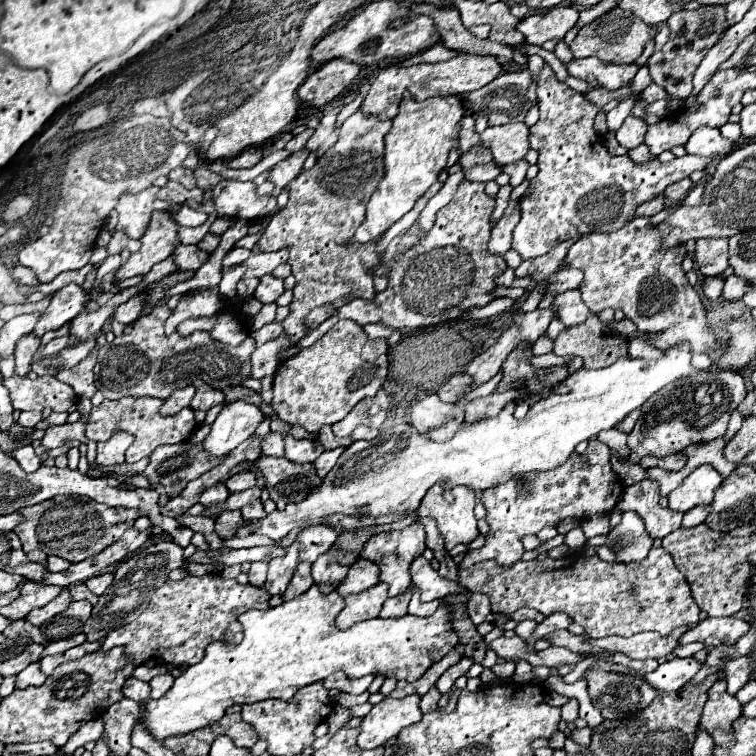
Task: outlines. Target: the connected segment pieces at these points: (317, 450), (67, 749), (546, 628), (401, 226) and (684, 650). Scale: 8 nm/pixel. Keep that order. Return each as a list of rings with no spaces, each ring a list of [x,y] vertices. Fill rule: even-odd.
[[[286,435],[284,445],[286,445],[284,457],[288,457],[294,463],[314,463],[324,453],[324,447],[314,439],[294,439]]]
[[[92,719],[88,723],[84,723],[84,727],[80,727],[80,731],[76,731],[76,735],[72,735],[72,739],[68,739],[68,743],[62,747],[64,753],[74,753],[78,747],[82,747],[88,741],[96,741],[104,731],[102,719]]]
[[[552,613],[552,615],[548,615],[538,627],[536,627],[536,631],[534,631],[534,635],[532,635],[532,639],[528,641],[528,645],[534,645],[534,641],[538,641],[538,639],[542,639],[542,637],[546,637],[548,633],[552,633],[552,631],[558,631],[558,629],[568,629],[568,625],[572,623],[572,619],[568,617],[568,615],[564,615],[564,613]]]
[[[436,181],[436,183],[434,183],[434,185],[432,185],[432,187],[430,187],[430,189],[428,189],[428,191],[426,191],[426,193],[424,193],[424,195],[422,195],[418,201],[416,201],[416,205],[412,207],[412,211],[408,211],[408,213],[406,213],[406,215],[404,215],[400,221],[396,221],[396,223],[394,223],[394,225],[392,225],[392,227],[386,231],[384,239],[378,243],[378,251],[380,251],[380,253],[384,253],[384,251],[386,251],[388,243],[390,243],[390,241],[392,241],[396,235],[400,235],[402,231],[406,231],[406,229],[408,229],[408,227],[410,227],[410,225],[412,225],[412,223],[418,219],[420,211],[426,207],[428,199],[430,199],[430,197],[432,197],[432,195],[434,195],[434,193],[436,193],[440,187],[442,187],[442,183],[438,183],[438,181]]]
[[[688,643],[688,645],[676,647],[672,653],[674,653],[674,657],[694,657],[694,653],[700,651],[700,649],[704,649],[702,643]]]

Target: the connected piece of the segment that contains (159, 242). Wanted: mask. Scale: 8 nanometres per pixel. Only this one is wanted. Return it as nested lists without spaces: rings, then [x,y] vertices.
[[[154,211],[148,231],[140,239],[142,249],[130,255],[130,259],[118,269],[116,279],[146,275],[152,269],[152,265],[170,257],[174,249],[180,245],[178,229],[180,227],[174,223],[168,211]]]

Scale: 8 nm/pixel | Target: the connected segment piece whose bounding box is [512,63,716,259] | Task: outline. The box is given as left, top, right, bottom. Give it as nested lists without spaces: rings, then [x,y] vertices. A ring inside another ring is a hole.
[[[544,63],[538,71],[538,107],[540,119],[530,129],[528,143],[538,151],[538,175],[530,181],[520,199],[520,223],[514,229],[512,249],[522,259],[546,255],[558,241],[568,241],[584,233],[610,233],[622,229],[634,219],[636,207],[664,191],[670,183],[688,177],[692,171],[706,169],[716,161],[712,157],[684,155],[668,163],[650,159],[636,163],[628,155],[614,157],[594,131],[598,107],[588,103],[582,93],[576,93],[566,83],[558,81],[552,67]]]

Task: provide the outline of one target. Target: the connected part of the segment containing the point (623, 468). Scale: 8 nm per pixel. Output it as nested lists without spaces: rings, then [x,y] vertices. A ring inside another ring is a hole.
[[[611,451],[610,457],[612,468],[620,477],[620,480],[625,486],[634,485],[647,478],[646,471],[638,464],[622,464],[614,451]]]

